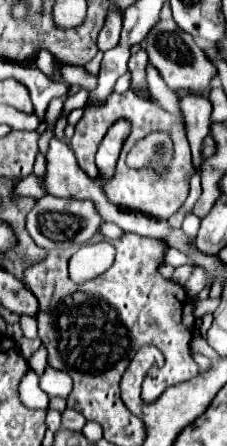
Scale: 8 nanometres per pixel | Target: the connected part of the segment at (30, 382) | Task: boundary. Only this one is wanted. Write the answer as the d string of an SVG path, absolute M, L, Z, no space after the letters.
M28 368L28 372L20 382L20 400L24 400L28 408L40 408L40 410L48 408L48 394L40 390L38 374L32 368Z

